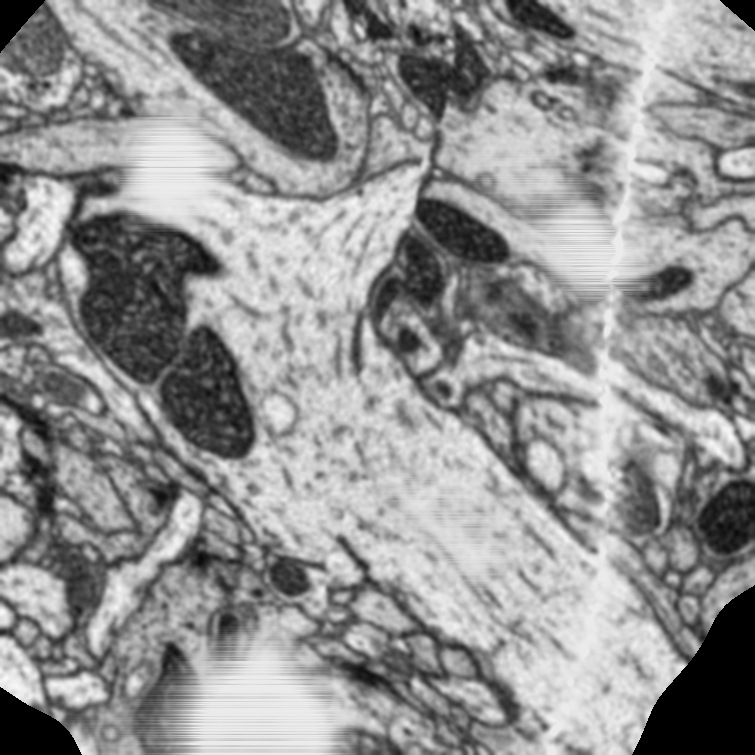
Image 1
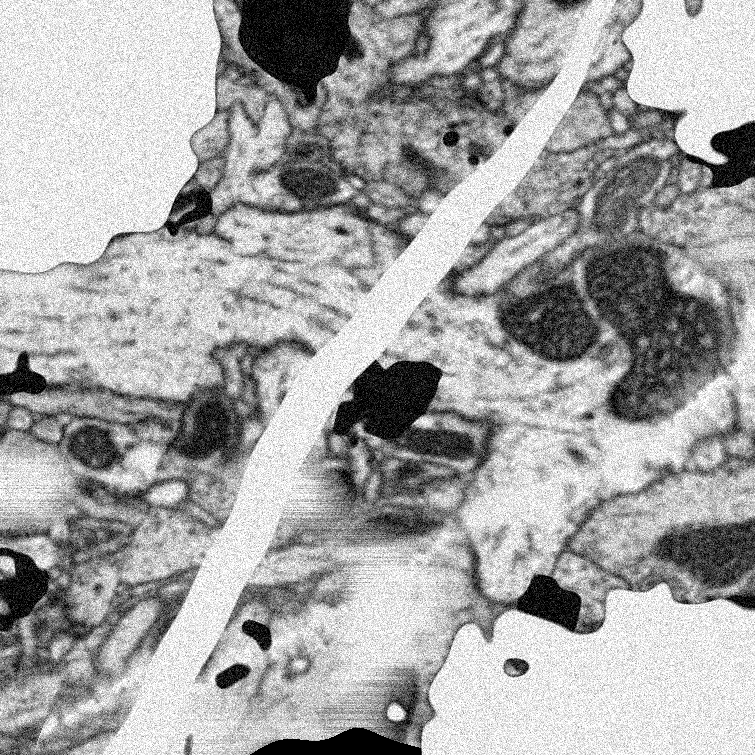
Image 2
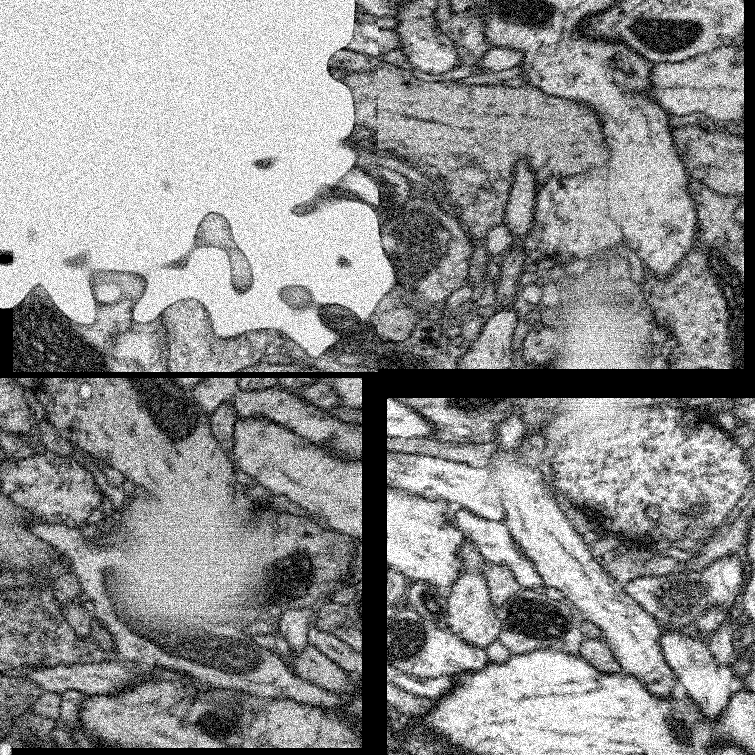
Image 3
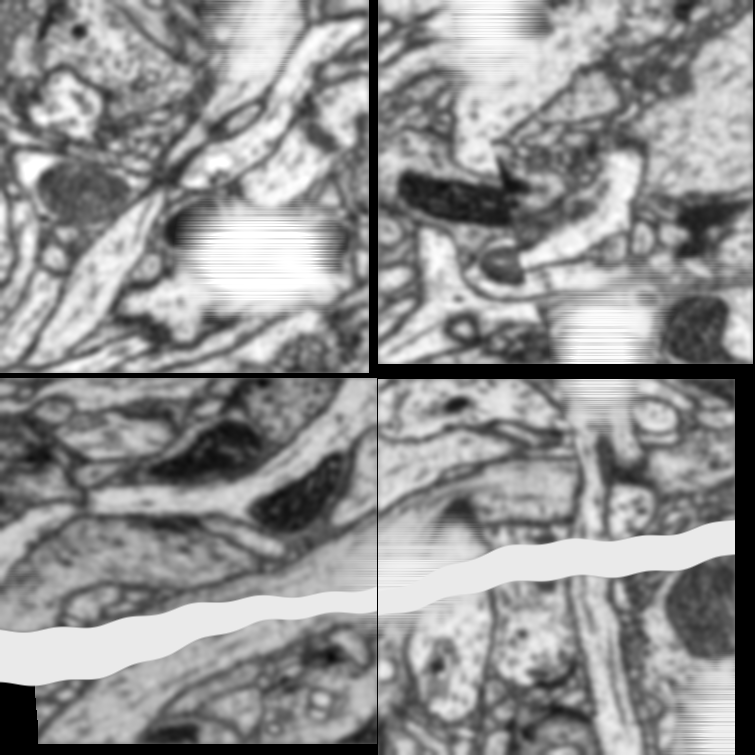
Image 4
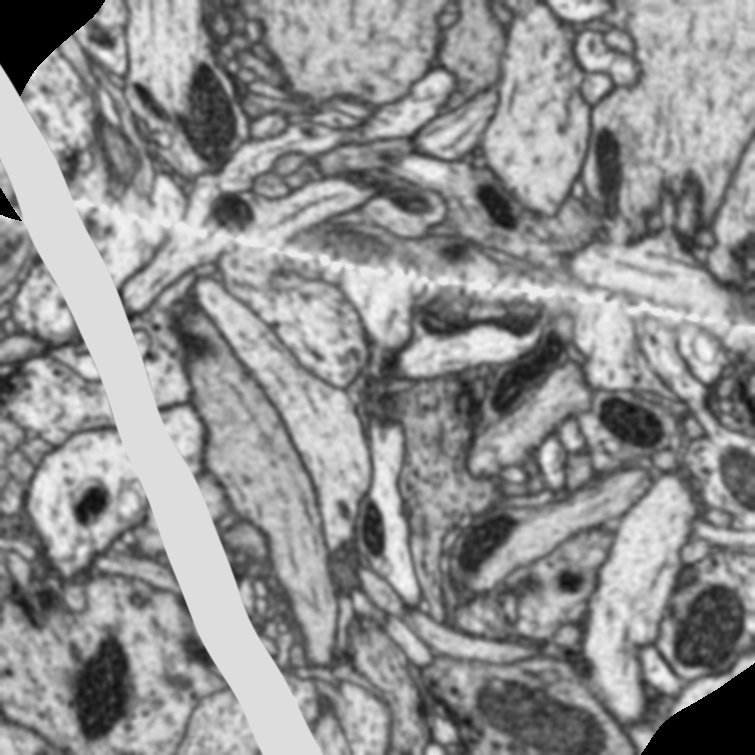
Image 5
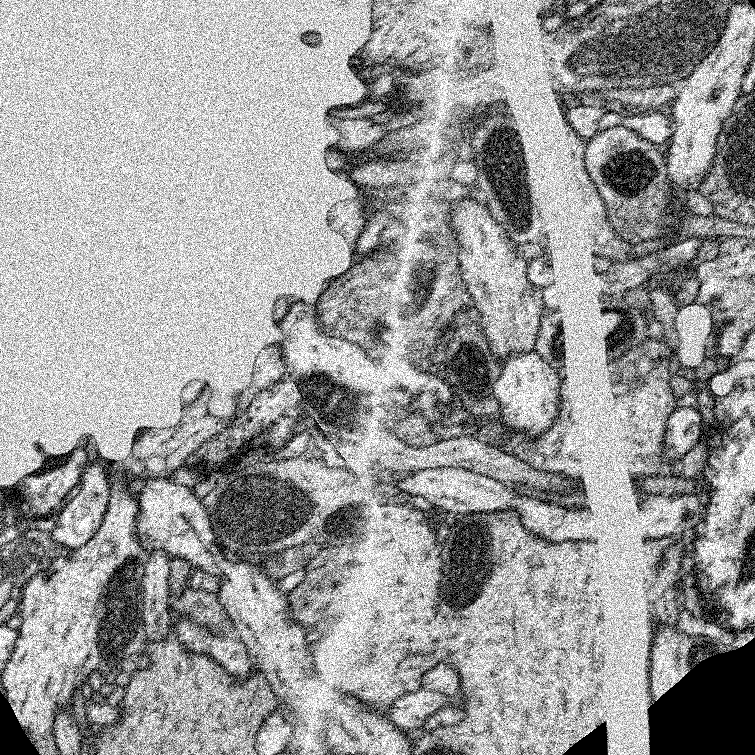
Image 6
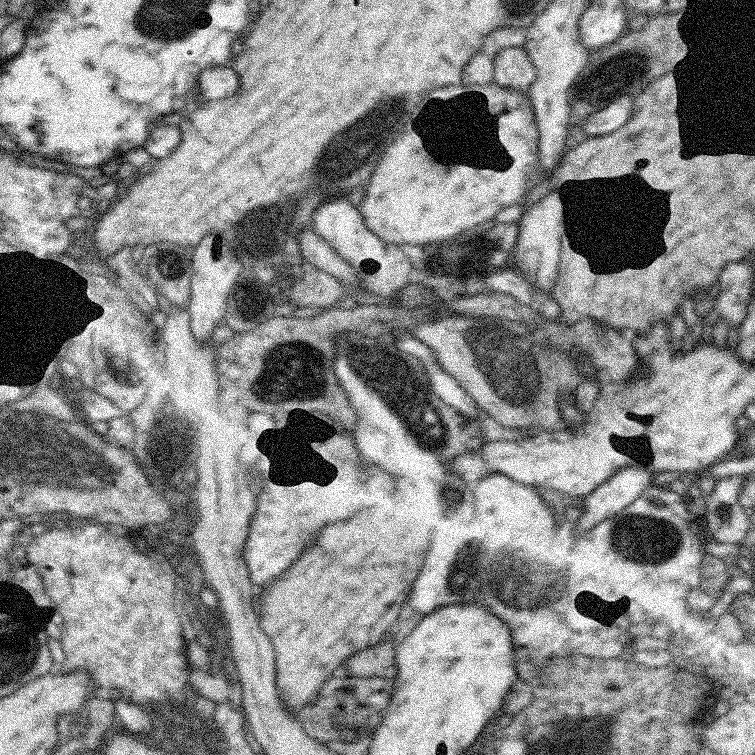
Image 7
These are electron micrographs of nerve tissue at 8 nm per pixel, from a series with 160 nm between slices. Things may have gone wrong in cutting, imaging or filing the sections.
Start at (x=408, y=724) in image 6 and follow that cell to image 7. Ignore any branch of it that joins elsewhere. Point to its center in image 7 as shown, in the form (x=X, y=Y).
(x=513, y=66)

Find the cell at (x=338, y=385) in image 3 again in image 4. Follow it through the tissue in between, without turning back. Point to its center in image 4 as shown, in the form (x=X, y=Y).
(x=222, y=162)

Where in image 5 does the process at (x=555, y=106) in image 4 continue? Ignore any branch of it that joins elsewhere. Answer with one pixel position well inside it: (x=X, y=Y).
(x=473, y=44)

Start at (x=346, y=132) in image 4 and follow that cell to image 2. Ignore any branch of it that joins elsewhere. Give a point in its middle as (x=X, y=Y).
(x=462, y=22)

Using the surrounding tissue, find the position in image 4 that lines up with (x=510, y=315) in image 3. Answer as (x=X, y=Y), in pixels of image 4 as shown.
(x=607, y=723)

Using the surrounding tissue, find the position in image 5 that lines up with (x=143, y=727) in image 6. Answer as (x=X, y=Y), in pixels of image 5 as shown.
(x=261, y=49)

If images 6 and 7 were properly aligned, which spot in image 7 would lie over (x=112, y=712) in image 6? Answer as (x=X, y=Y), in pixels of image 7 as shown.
(x=714, y=254)

